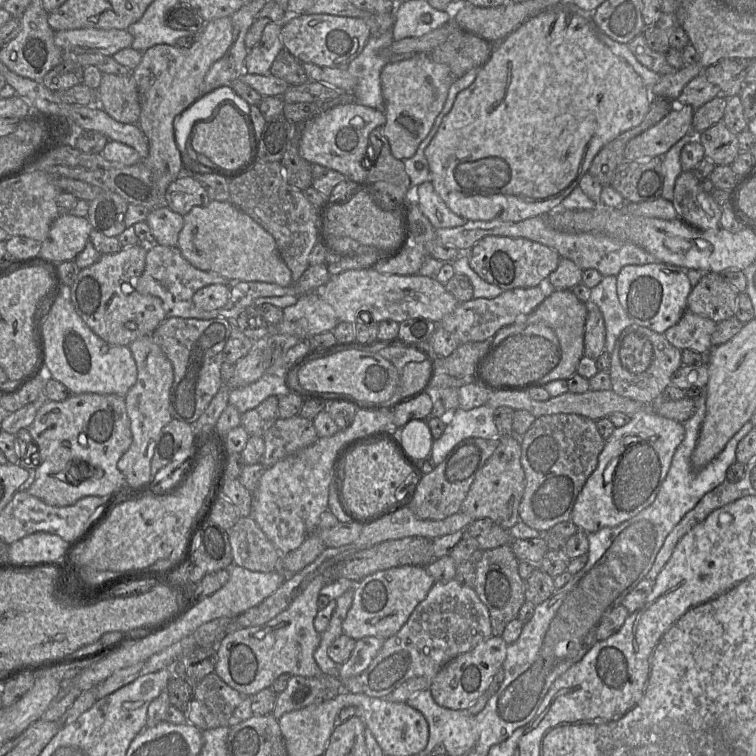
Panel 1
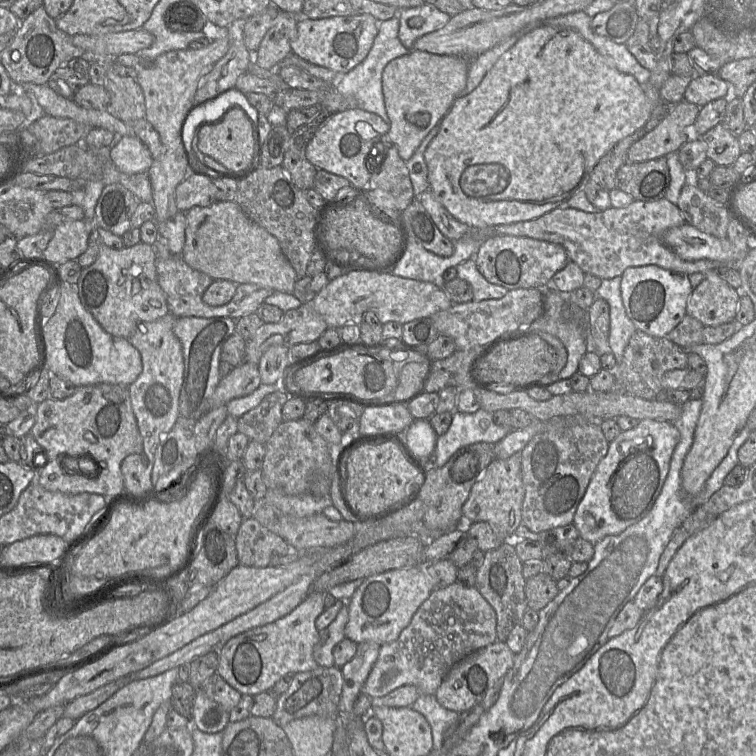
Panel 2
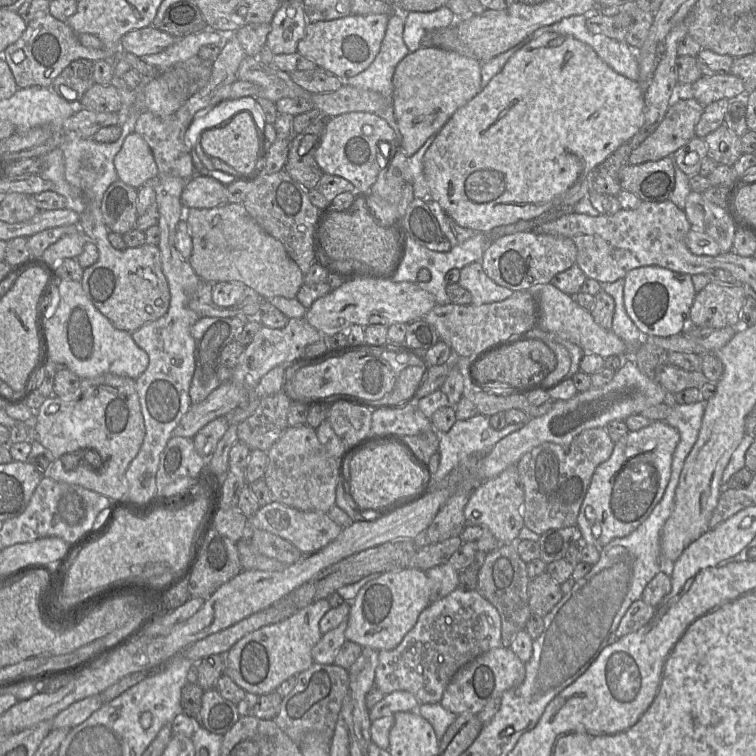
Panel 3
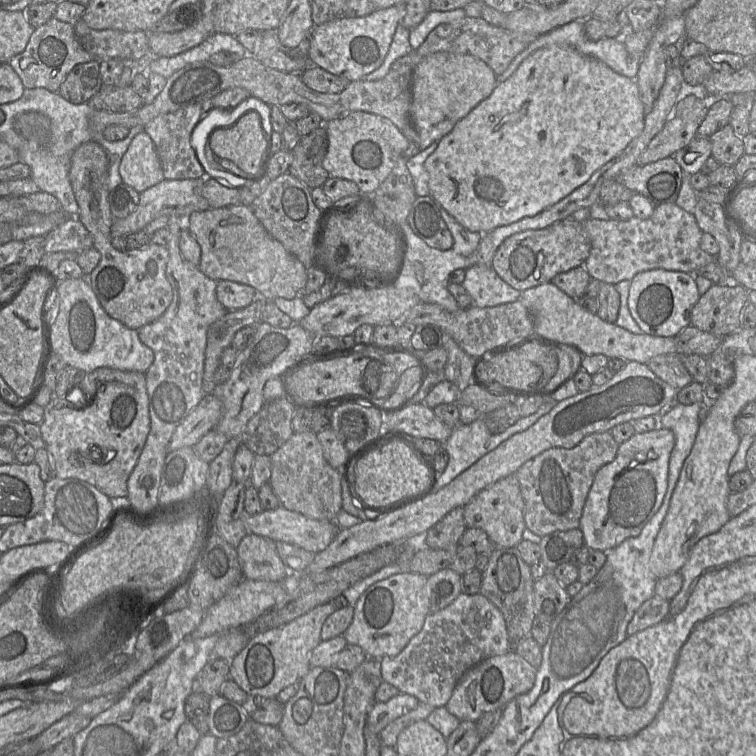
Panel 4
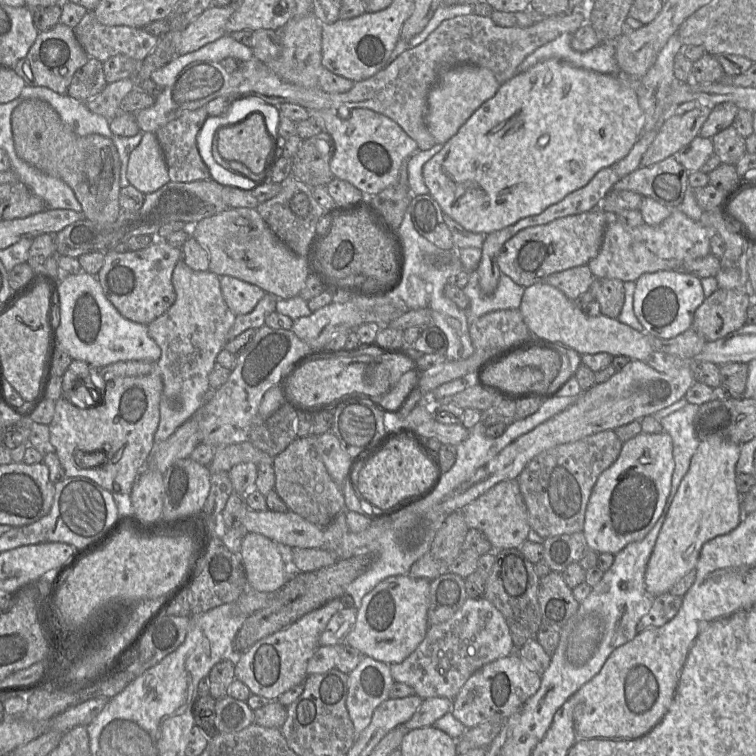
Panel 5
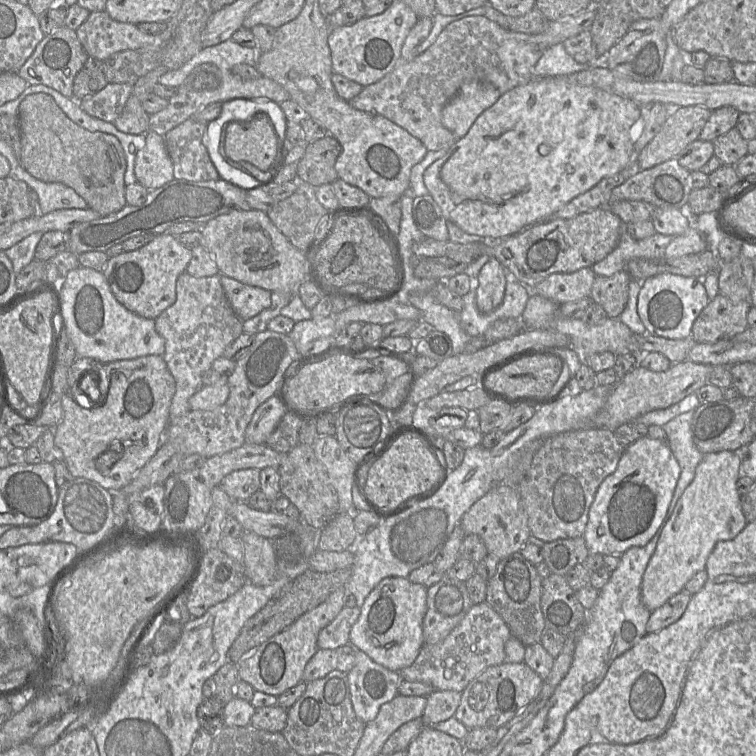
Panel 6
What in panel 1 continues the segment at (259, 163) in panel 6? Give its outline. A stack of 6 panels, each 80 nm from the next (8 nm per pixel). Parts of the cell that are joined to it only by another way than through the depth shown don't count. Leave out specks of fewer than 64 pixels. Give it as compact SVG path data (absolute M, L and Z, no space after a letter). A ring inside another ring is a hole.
M232 103L222 104L211 121L199 124L191 132L191 145L196 152L208 157L213 167L238 169L249 161L252 154L249 124L239 108Z

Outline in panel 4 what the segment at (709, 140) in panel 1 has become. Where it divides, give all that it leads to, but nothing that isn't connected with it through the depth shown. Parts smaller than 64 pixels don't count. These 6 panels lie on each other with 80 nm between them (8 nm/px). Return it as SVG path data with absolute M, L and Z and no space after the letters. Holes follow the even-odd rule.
M729 124L711 135L709 140L711 156L720 165L734 166L745 154L743 138L736 135Z

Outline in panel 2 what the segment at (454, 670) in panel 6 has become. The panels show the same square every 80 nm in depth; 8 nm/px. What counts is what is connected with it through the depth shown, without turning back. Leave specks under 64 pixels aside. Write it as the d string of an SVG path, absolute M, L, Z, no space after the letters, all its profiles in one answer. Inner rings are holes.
M455 582L445 588L434 589L417 609L411 622L402 630L399 637L393 642L381 645L378 658L361 689L361 693L372 698L379 698L400 686L413 685L420 694L435 695L443 679L456 663L497 641L496 623L495 610L476 587L464 587Z

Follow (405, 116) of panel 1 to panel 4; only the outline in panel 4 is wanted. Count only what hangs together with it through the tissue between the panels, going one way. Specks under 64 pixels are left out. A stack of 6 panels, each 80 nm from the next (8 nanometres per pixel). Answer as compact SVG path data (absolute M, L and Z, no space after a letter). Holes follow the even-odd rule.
M435 52L426 56L414 69L411 87L410 118L419 135L418 149L424 150L448 134L497 84L492 68L473 55Z

